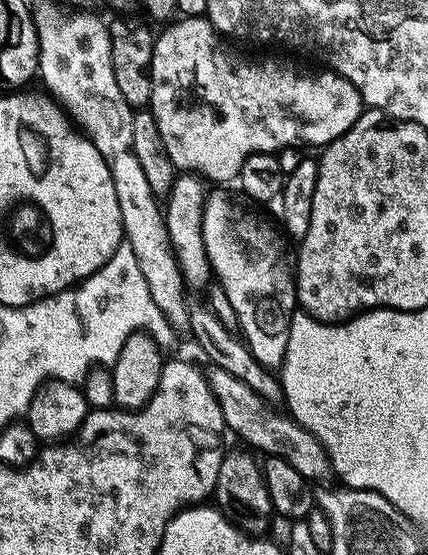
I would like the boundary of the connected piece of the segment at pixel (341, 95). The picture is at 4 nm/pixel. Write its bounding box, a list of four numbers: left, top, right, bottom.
[148,16,364,182]

